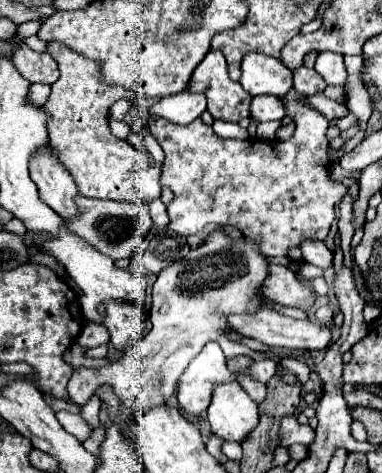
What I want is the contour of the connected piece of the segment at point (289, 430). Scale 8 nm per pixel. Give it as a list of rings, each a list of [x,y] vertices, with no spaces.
[[[285,416],[279,424],[279,446],[287,448],[291,444],[303,444],[309,446],[315,440],[315,432],[311,436],[311,426],[299,424],[295,416]]]

